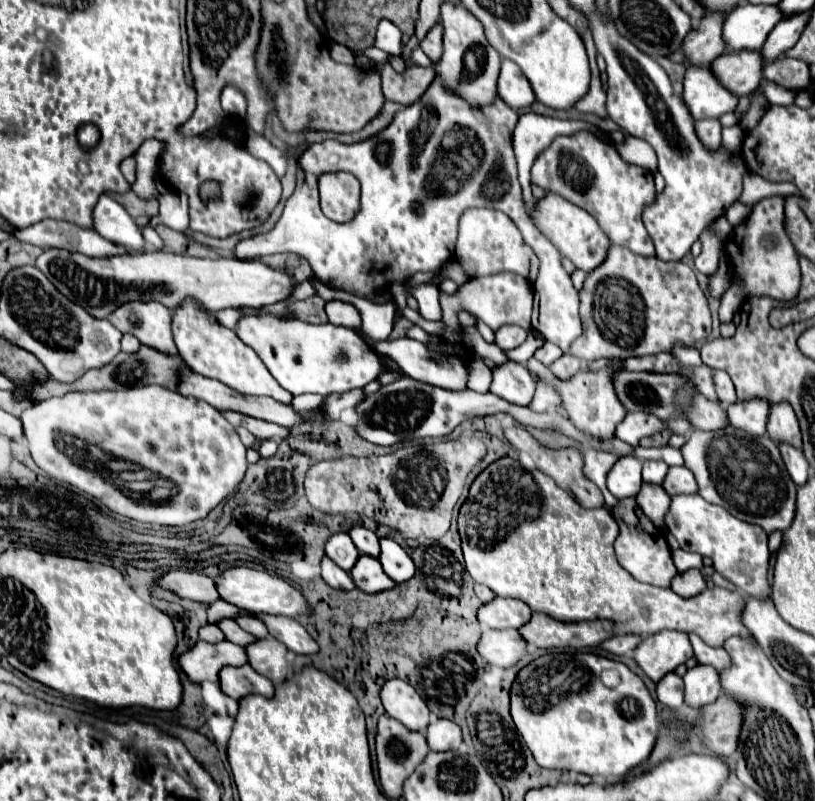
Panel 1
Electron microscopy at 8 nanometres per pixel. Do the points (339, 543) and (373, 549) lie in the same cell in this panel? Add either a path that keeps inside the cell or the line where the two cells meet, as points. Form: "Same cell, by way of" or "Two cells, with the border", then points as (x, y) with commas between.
Two cells, with the border (348, 532), (348, 536), (351, 536), (351, 539), (353, 540), (355, 547), (360, 551), (360, 554)

